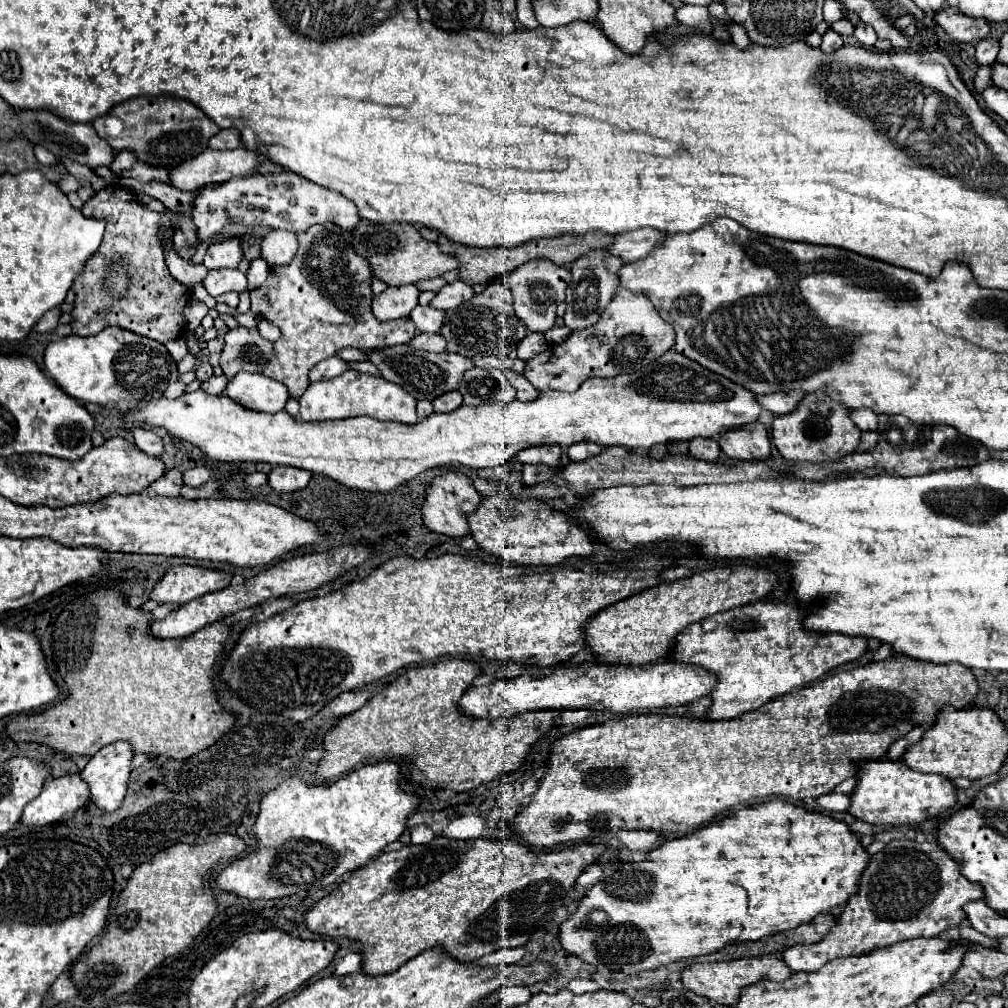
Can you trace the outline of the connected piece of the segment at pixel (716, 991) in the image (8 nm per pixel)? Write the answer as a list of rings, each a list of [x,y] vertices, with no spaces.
[[[761,955],[761,957],[743,957],[743,959],[733,959],[733,961],[715,961],[715,963],[689,963],[681,971],[681,983],[685,989],[699,993],[711,1001],[717,1001],[721,1005],[735,1005],[739,1001],[741,989],[757,983],[761,979],[769,981],[783,981],[791,975],[787,965],[777,959],[777,955]]]

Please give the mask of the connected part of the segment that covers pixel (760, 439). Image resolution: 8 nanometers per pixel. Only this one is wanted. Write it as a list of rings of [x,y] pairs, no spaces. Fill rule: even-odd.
[[[761,423],[751,425],[751,429],[735,429],[735,433],[723,433],[723,437],[719,437],[719,445],[727,457],[743,461],[763,461],[771,453],[769,435]]]

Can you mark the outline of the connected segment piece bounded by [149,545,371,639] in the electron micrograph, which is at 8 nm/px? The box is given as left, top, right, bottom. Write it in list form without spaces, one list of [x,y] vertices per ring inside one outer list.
[[[343,545],[337,547],[333,551],[327,553],[311,553],[311,555],[299,555],[287,561],[279,561],[277,565],[261,571],[259,575],[243,581],[241,585],[235,587],[225,587],[221,591],[215,591],[211,595],[203,595],[197,597],[185,605],[179,605],[175,611],[171,611],[165,619],[161,621],[153,621],[149,627],[149,635],[153,637],[163,637],[163,639],[177,639],[177,637],[187,637],[195,631],[199,631],[205,625],[217,623],[227,615],[233,615],[245,607],[255,607],[265,603],[267,599],[273,597],[285,597],[285,595],[295,595],[295,593],[303,593],[303,591],[311,591],[317,589],[323,583],[333,581],[335,577],[343,575],[345,571],[353,569],[355,565],[363,563],[371,553],[371,547],[365,545]]]

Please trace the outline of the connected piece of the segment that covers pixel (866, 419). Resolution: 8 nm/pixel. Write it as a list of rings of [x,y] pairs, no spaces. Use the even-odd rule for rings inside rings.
[[[859,407],[859,409],[847,409],[851,421],[861,429],[861,431],[875,431],[877,429],[877,415],[871,413],[871,409],[867,407]]]

